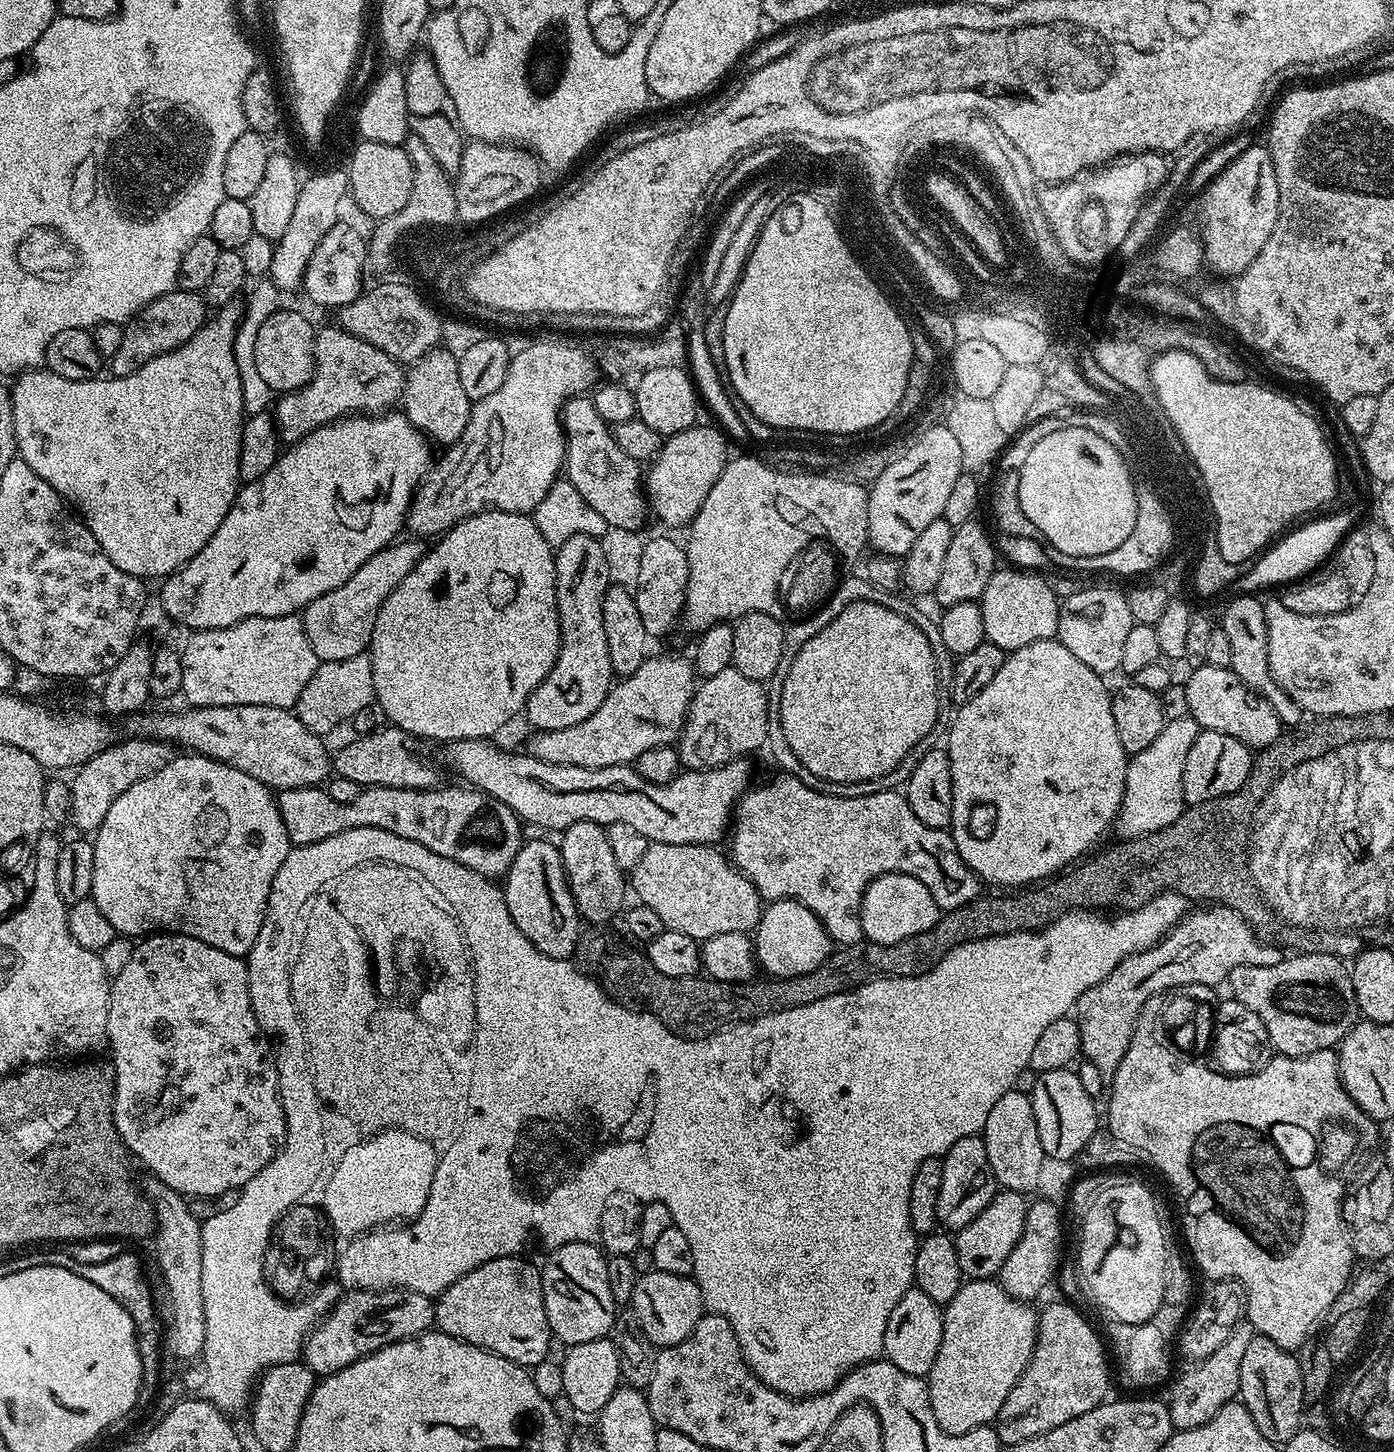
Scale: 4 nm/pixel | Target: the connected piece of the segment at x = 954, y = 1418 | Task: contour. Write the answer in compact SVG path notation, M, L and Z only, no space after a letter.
M992 1278L968 1280L961 1284L951 1302L943 1305L942 1346L938 1346L938 1358L934 1358L934 1366L930 1366L926 1377L930 1406L943 1432L957 1436L995 1421L998 1410L1002 1410L1002 1402L1006 1402L1006 1394L1014 1390L1034 1354L1038 1312L1032 1307L1031 1303L1006 1294L1003 1286Z

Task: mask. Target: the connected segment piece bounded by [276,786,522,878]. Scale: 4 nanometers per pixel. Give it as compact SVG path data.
M398 786L365 788L354 802L334 802L323 787L286 788L276 796L276 805L282 814L286 834L293 845L322 842L322 838L334 838L342 830L355 828L381 828L390 834L402 834L410 842L422 842L426 850L442 854L442 858L454 858L462 866L470 866L486 878L503 878L514 862L522 843L522 821L501 800L496 800L479 788L437 786L426 790L410 790Z

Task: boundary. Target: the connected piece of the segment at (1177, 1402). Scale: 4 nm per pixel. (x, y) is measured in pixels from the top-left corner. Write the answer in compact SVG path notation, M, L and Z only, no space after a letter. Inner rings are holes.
M1246 1318L1241 1319L1240 1323L1234 1326L1234 1330L1230 1330L1230 1338L1222 1342L1222 1346L1218 1346L1218 1350L1214 1350L1210 1358L1193 1363L1189 1367L1192 1368L1189 1372L1182 1373L1180 1377L1177 1375L1171 1381L1172 1393L1166 1396L1166 1403L1170 1410L1173 1429L1202 1426L1210 1422L1210 1418L1214 1418L1214 1414L1218 1414L1222 1406L1231 1404L1237 1399L1242 1374L1242 1358L1246 1354L1246 1346L1250 1346L1253 1335L1252 1323Z

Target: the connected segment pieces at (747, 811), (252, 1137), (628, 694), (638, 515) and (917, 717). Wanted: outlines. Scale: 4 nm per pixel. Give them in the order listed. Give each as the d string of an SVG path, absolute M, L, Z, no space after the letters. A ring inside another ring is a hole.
M779 775L774 777L773 780L766 781L765 784L758 785L759 783L757 783L755 786L749 787L748 791L740 797L740 801L734 805L734 819L730 825L730 840L732 836L730 859L739 868L741 874L746 878L750 878L750 882L754 882L754 886L765 901L789 899L802 902L802 906L810 909L824 923L826 934L832 939L833 945L847 946L861 943L864 940L864 931L860 921L860 907L862 906L864 892L868 889L868 883L871 880L879 876L885 876L887 872L901 872L910 878L918 878L918 882L922 882L922 886L926 886L926 890L930 890L930 894L934 894L934 902L941 910L961 908L981 895L982 881L980 877L973 874L970 866L966 866L966 862L962 862L962 854L958 854L951 831L926 826L926 822L922 822L914 814L914 810L910 810L910 802L903 791L889 790L878 794L866 794L858 798L842 798L830 794L818 794L814 790L810 790L810 786L803 784L796 776Z
M181 932L149 934L133 947L130 962L126 962L126 967L111 981L108 993L110 1006L106 1048L112 1051L110 1063L114 1074L112 1117L116 1133L125 1148L156 1175L153 1177L159 1183L185 1198L220 1196L223 1192L235 1193L243 1188L250 1178L254 1178L254 1174L258 1174L258 1170L262 1170L262 1166L269 1164L280 1153L286 1134L286 1118L280 1105L280 1081L269 1057L265 1029L260 1027L250 1002L245 957L226 954L226 950L218 950L218 946L206 946L206 942L198 942L198 938L190 938Z
M672 654L645 657L642 666L633 675L623 677L613 685L599 709L584 722L563 730L535 731L528 748L529 755L547 764L582 766L584 769L605 769L606 766L635 763L643 751L672 744L679 737L696 691L696 680L695 665L689 657L686 659Z
M591 395L573 396L564 403L564 467L566 479L590 507L605 518L609 528L621 528L639 533L644 519L650 516L650 500L642 487L641 461L630 458L614 442L612 428L598 410L594 410Z
M855 600L830 626L818 630L802 650L794 658L794 666L790 666L790 674L786 674L784 683L784 697L782 698L782 734L786 734L786 742L790 742L790 750L794 750L798 762L806 766L806 770L811 770L813 774L818 774L826 782L838 782L839 784L857 784L873 780L879 776L884 776L888 772L893 772L898 765L905 760L914 750L914 746L925 743L932 732L932 727L936 724L936 719L940 716L940 672L936 669L938 658L934 650L930 650L930 642L926 642L926 634L910 622L910 618L902 618L902 614L894 614L886 606L878 602L866 602L865 600Z

